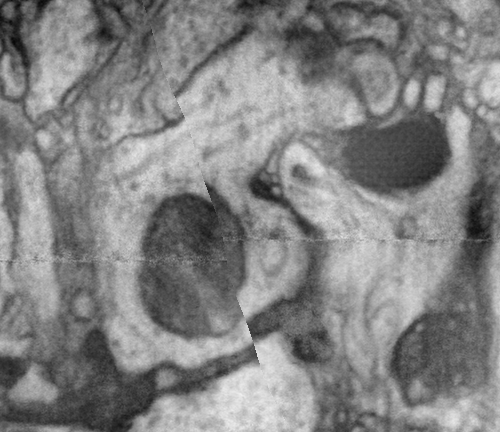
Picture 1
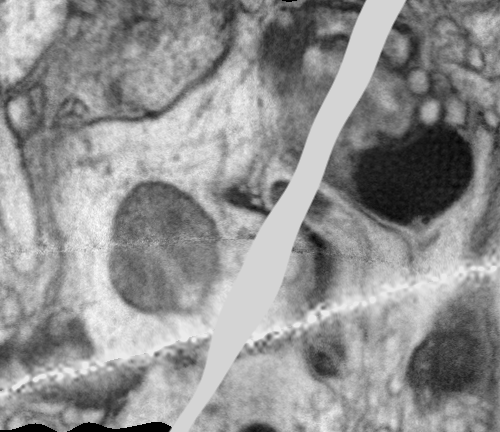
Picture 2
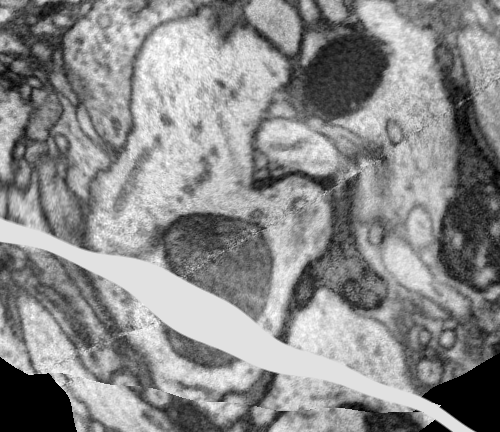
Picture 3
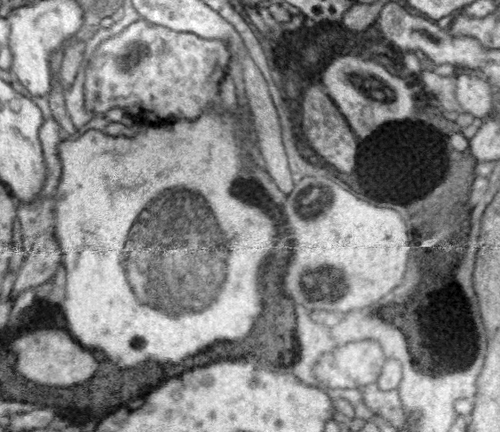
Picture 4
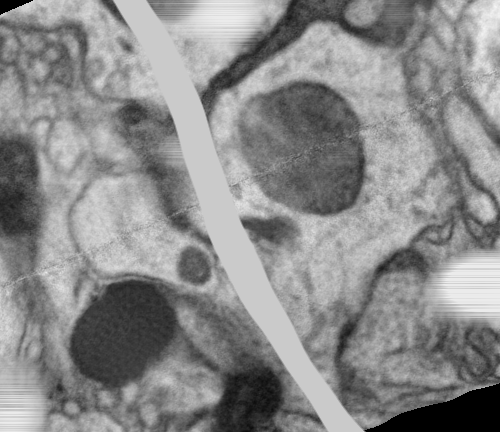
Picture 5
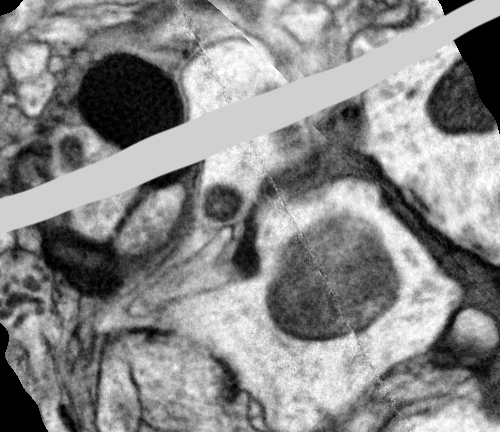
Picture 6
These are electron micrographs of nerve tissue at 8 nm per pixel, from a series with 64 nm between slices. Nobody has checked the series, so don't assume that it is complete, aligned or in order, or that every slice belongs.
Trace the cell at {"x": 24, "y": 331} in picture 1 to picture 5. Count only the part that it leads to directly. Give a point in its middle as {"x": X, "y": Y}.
{"x": 444, "y": 30}

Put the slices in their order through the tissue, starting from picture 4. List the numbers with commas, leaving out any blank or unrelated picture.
4, 6, 5, 2, 1, 3

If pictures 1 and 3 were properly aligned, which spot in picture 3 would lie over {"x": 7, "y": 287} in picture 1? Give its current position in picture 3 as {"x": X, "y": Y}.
{"x": 78, "y": 409}

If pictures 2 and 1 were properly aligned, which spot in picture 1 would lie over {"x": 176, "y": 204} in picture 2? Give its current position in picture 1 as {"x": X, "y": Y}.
{"x": 208, "y": 218}

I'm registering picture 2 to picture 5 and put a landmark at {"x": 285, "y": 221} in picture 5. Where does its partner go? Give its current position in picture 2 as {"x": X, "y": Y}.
{"x": 210, "y": 195}

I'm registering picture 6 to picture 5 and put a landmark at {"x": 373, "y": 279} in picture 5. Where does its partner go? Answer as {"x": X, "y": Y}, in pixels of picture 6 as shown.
{"x": 203, "y": 354}

